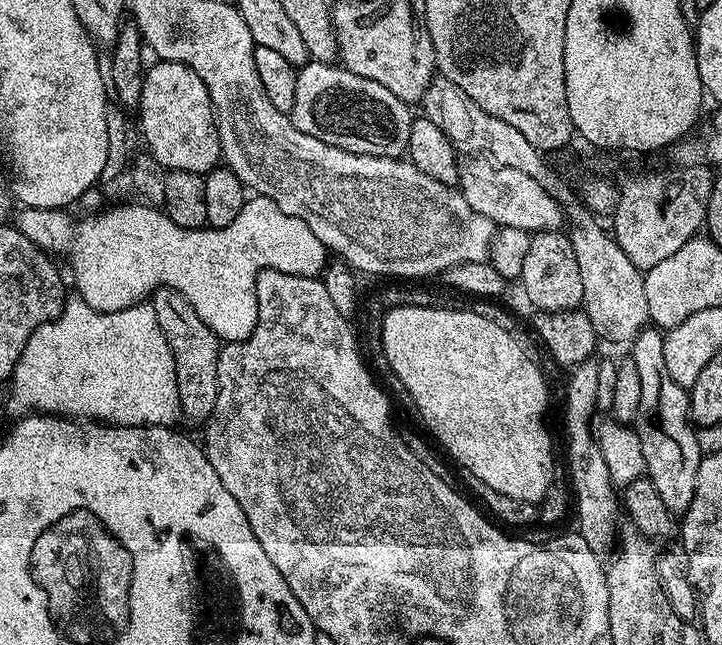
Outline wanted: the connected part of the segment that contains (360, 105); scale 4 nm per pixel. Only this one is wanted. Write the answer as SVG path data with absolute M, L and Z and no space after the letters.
M312 60L296 73L294 106L290 113L294 126L298 126L302 134L310 134L330 146L338 146L347 152L363 156L403 157L410 142L410 126L414 119L412 111L404 101L390 94L386 86L378 86L378 82L370 82L370 78L362 78L346 70L339 63L324 64L320 60Z

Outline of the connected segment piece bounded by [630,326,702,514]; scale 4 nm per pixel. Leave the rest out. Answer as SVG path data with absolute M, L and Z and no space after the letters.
M649 326L640 331L630 345L630 362L642 381L642 402L634 427L640 439L647 479L654 482L654 490L658 490L666 510L683 514L694 498L694 486L698 486L702 449L697 429L690 419L689 389L678 386L678 382L670 378L670 370L666 370L664 338L661 329Z

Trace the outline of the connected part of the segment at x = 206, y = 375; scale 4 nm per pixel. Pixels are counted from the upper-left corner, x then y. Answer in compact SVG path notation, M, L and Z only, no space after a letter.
M159 288L152 293L150 303L154 310L154 318L170 346L170 354L174 358L174 374L178 386L178 402L183 419L197 426L203 425L214 410L214 402L218 402L218 358L222 342L198 318L194 306L182 298L182 294L173 288Z

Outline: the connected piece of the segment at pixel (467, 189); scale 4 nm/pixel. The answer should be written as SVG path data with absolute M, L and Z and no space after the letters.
M468 158L460 165L458 187L474 211L490 218L492 223L500 228L516 227L518 230L535 234L537 232L555 232L565 227L564 210L560 201L555 200L542 186L538 186L538 182L534 182L534 178L530 178L530 174L522 174L522 170L501 168L500 165L492 163L487 158Z

